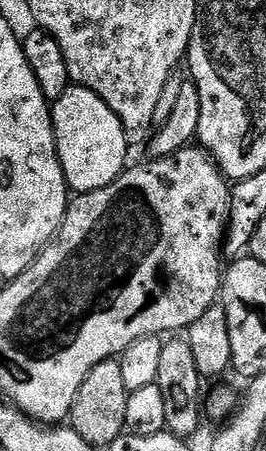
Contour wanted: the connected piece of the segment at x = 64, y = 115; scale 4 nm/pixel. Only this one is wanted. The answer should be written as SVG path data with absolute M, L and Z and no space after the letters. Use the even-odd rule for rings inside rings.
M68 85L51 105L51 122L68 190L76 194L97 191L101 187L109 187L109 183L123 174L128 164L127 136L121 127L121 119L117 119L101 95L86 89L84 85Z

